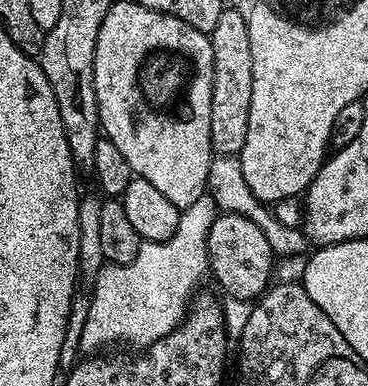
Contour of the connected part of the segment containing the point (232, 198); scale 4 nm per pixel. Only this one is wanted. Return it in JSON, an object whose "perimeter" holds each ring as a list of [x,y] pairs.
{"perimeter":[[[211,156],[210,166],[208,167],[208,179],[206,180],[206,192],[212,195],[212,199],[218,204],[221,212],[244,215],[244,219],[252,219],[252,223],[256,223],[256,227],[260,227],[260,231],[264,231],[275,258],[300,256],[311,252],[312,242],[299,226],[297,229],[294,225],[285,225],[270,210],[273,208],[267,202],[256,199],[256,195],[252,195],[252,187],[248,187],[247,181],[244,179],[244,167],[242,166],[241,156]]]}

